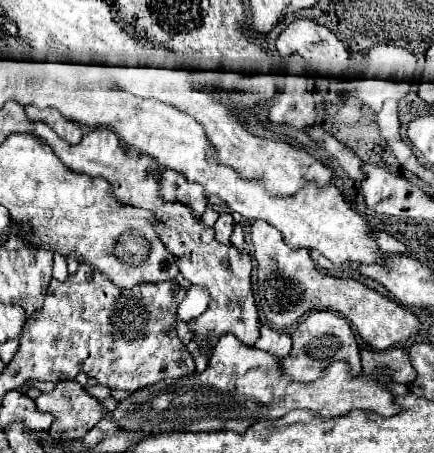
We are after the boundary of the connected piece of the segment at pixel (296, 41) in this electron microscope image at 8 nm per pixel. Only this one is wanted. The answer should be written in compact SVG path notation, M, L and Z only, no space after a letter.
M299 18L291 22L277 38L277 50L281 56L289 56L293 52L301 54L307 62L317 68L317 74L341 76L347 68L349 52L343 42L325 26Z

